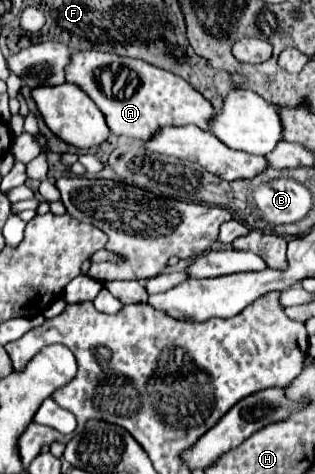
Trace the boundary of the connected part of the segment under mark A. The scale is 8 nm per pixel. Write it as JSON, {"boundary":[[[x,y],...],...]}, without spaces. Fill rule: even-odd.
{"boundary":[[[96,50],[76,52],[72,54],[72,64],[66,68],[66,80],[78,84],[96,102],[106,116],[106,124],[112,134],[142,142],[148,142],[164,126],[194,124],[208,132],[210,120],[216,114],[212,104],[184,78],[156,68],[144,60],[132,60]]]}

